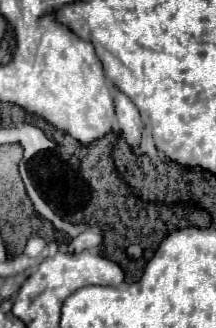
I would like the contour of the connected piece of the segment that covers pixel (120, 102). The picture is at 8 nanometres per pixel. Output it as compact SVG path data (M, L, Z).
M113 90L113 92L115 92L115 112L119 120L119 130L127 140L127 144L131 146L131 150L137 152L141 144L141 134L143 134L143 122L139 116L139 110L123 92L119 90Z

